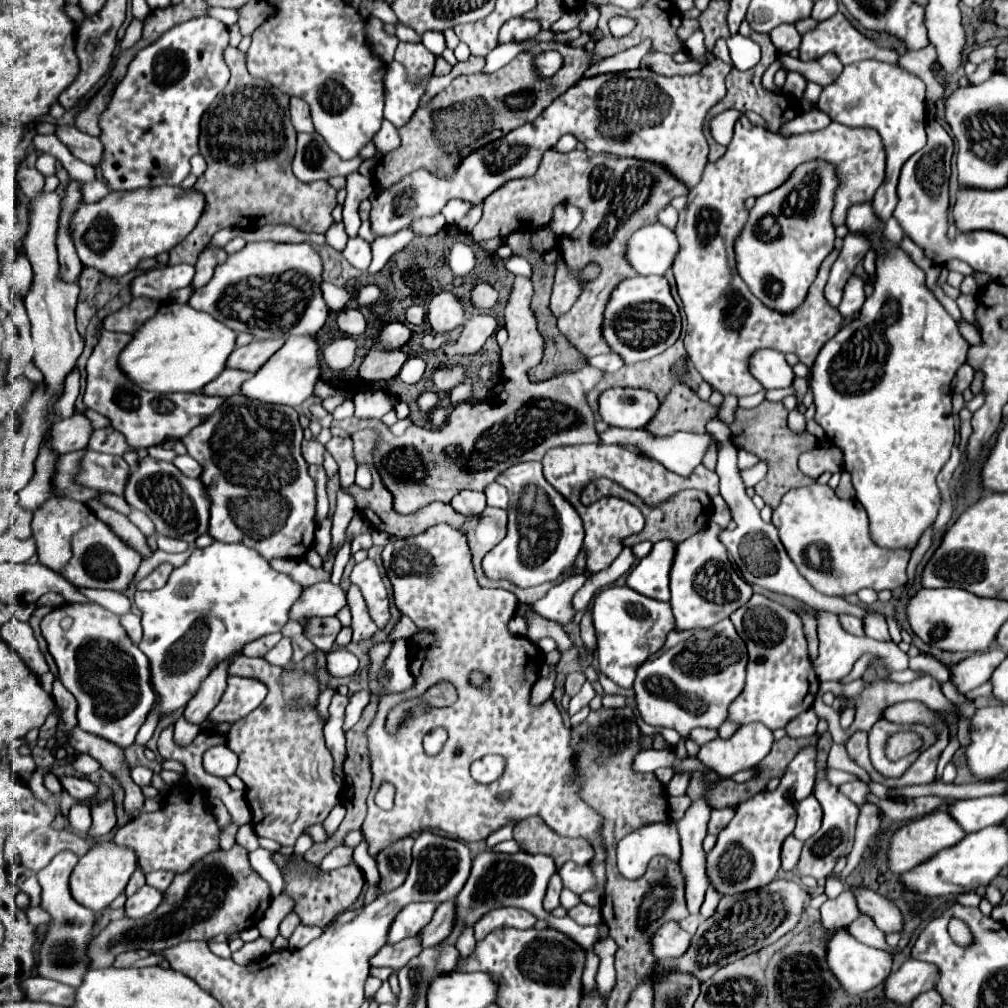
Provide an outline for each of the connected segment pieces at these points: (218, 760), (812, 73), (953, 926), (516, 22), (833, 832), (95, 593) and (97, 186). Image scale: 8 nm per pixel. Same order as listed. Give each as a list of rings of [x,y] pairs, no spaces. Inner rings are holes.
[[[219,744],[219,746],[213,746],[205,752],[203,756],[203,768],[213,774],[213,776],[219,776],[219,778],[227,778],[231,774],[235,774],[235,768],[237,768],[237,756],[225,746],[225,744]]]
[[[827,52],[827,56],[821,56],[817,60],[807,60],[807,62],[795,60],[795,58],[783,54],[781,56],[781,62],[783,62],[783,68],[785,70],[797,70],[807,80],[811,80],[811,82],[815,82],[819,86],[827,86],[833,80],[837,80],[839,72],[843,70],[841,60],[833,52]]]
[[[951,920],[949,922],[949,934],[951,934],[951,938],[959,944],[969,944],[969,940],[971,940],[971,932],[965,928],[965,924],[961,922],[961,920]]]
[[[513,18],[503,24],[499,32],[499,44],[503,42],[521,42],[527,38],[533,38],[541,30],[537,20],[525,20],[525,18]]]
[[[817,770],[813,794],[815,794],[815,798],[819,800],[819,804],[823,808],[823,826],[819,828],[819,832],[813,838],[809,838],[803,844],[803,852],[801,852],[801,858],[797,862],[795,872],[797,872],[797,876],[811,876],[811,878],[819,880],[819,878],[825,878],[833,870],[839,856],[847,856],[851,852],[859,808],[847,796],[843,796],[839,792],[839,786],[833,786],[827,780],[825,770]]]
[[[79,588],[79,592],[83,596],[87,596],[89,600],[101,604],[103,608],[111,610],[113,614],[127,614],[131,612],[131,601],[122,592],[113,592],[113,590],[89,590],[89,588]]]
[[[93,180],[93,182],[85,182],[81,186],[81,196],[83,196],[83,202],[91,204],[91,202],[97,202],[105,196],[107,192],[107,186],[101,182],[101,180]]]

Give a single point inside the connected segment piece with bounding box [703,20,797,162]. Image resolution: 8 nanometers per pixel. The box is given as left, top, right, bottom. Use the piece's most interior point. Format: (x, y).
(745, 93)

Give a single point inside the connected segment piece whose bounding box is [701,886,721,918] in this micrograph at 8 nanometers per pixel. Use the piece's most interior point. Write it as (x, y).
(709, 906)

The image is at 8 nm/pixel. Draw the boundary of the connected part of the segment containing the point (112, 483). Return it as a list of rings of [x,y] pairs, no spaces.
[[[89,450],[85,452],[83,460],[79,460],[75,484],[81,484],[97,492],[123,496],[129,474],[131,474],[131,468],[123,458]]]

